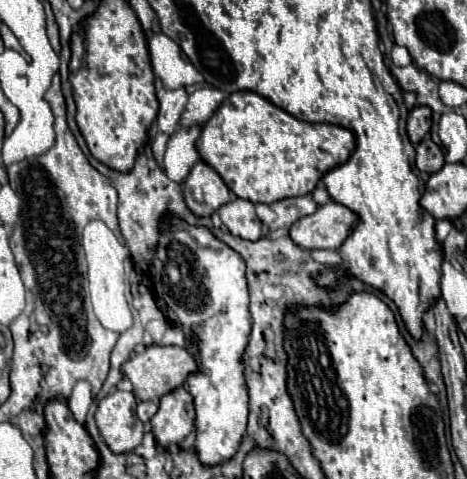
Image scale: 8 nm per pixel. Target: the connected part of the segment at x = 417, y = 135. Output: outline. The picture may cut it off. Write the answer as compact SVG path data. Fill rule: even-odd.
M415 106L409 112L409 120L407 120L409 140L413 144L421 142L421 138L429 132L429 128L431 128L431 108L427 108L427 106Z

